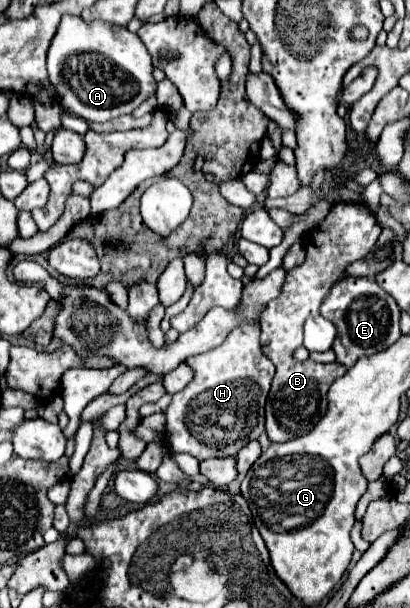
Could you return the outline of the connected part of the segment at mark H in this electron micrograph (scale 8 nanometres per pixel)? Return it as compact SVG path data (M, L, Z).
M242 321L226 341L208 353L186 359L186 365L194 371L194 379L174 395L168 411L166 411L166 445L174 453L190 453L198 461L208 457L226 457L236 455L250 439L258 439L264 431L264 405L274 379L274 363L262 355L260 343L260 323L258 321Z

